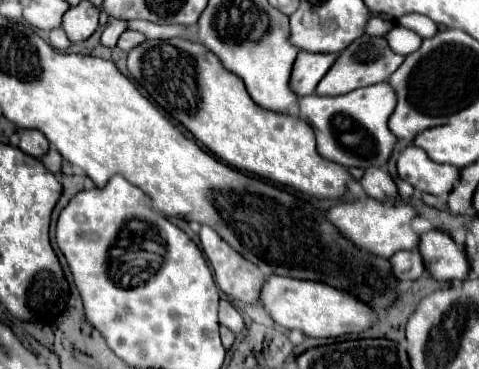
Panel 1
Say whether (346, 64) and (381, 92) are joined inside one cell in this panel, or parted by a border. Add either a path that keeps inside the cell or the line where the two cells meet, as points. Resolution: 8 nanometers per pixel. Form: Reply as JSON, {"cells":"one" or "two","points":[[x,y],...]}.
{"cells":"two","points":[[315,94],[321,96],[340,96],[362,87],[369,87],[376,83],[388,81]]}

